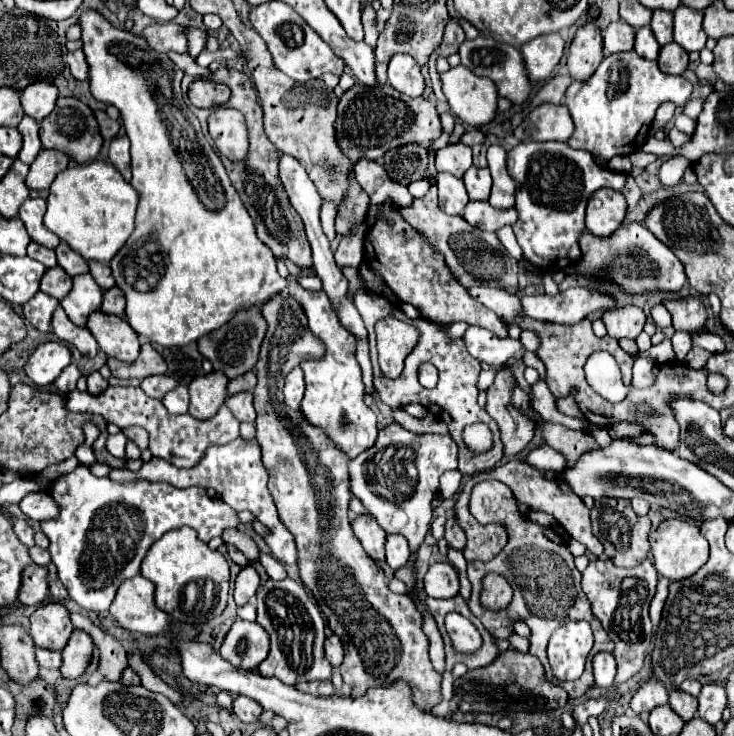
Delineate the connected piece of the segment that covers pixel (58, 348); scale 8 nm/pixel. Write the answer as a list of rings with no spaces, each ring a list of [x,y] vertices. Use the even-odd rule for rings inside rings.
[[[60,341],[42,343],[30,355],[28,363],[24,365],[24,371],[34,385],[48,387],[58,377],[58,373],[62,373],[62,369],[70,365],[70,359],[72,359],[70,349],[64,343]]]

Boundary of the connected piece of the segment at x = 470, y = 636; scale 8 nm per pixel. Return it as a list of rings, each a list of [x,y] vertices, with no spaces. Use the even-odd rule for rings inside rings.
[[[448,613],[444,619],[444,625],[452,641],[452,647],[458,653],[476,653],[482,647],[480,631],[460,613]]]

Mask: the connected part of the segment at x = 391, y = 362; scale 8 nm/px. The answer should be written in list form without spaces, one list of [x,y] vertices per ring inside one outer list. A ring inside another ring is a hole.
[[[394,317],[382,319],[375,325],[378,363],[386,377],[394,379],[404,369],[404,359],[418,341],[418,330]]]

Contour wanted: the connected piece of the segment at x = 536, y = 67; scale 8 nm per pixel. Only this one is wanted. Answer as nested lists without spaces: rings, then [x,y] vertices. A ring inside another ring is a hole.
[[[560,33],[536,37],[534,41],[528,41],[526,45],[522,45],[520,53],[522,53],[524,69],[530,83],[538,83],[538,81],[544,81],[562,59],[564,39]]]

